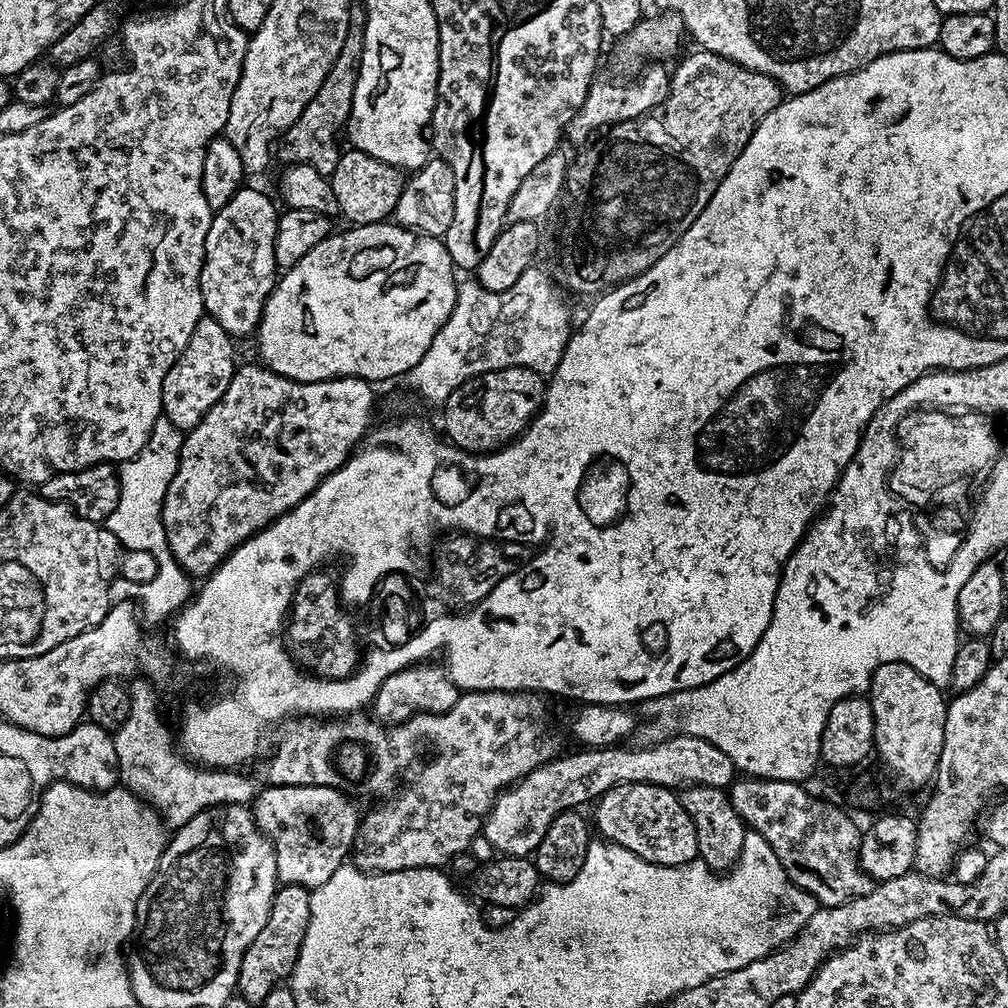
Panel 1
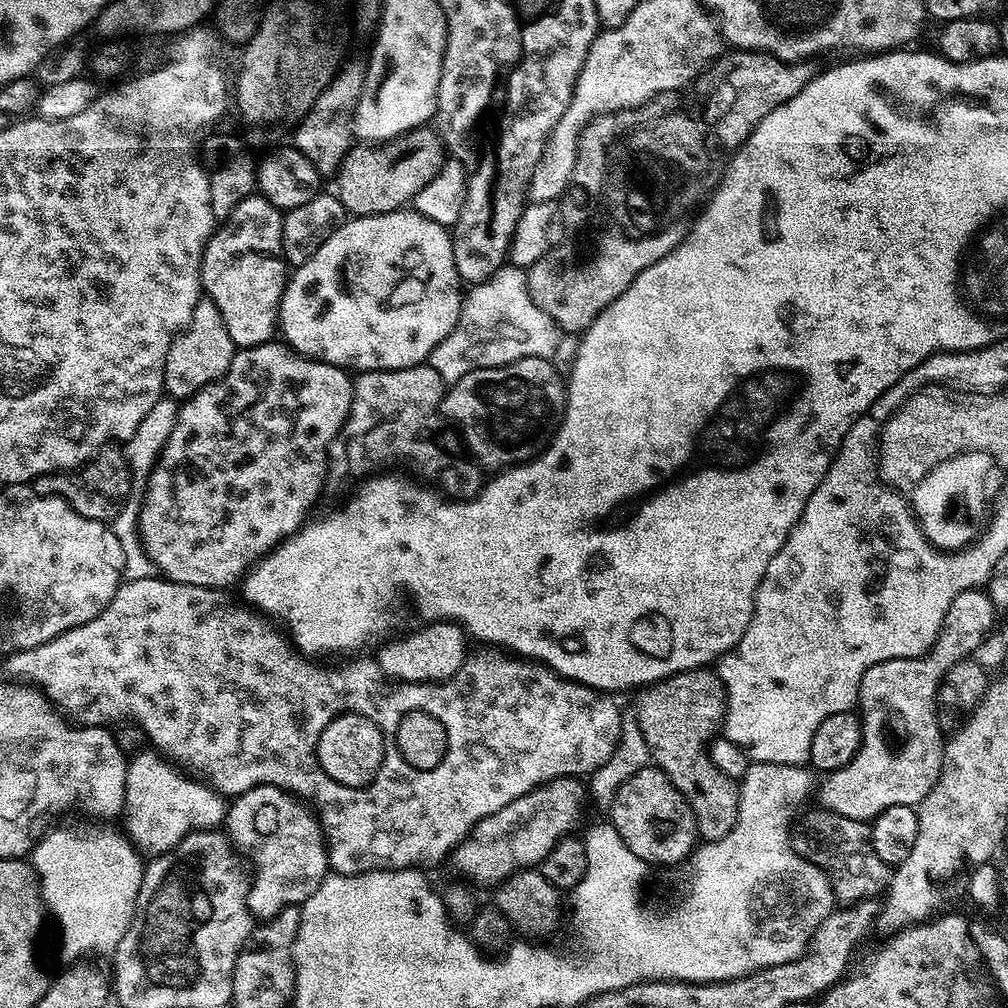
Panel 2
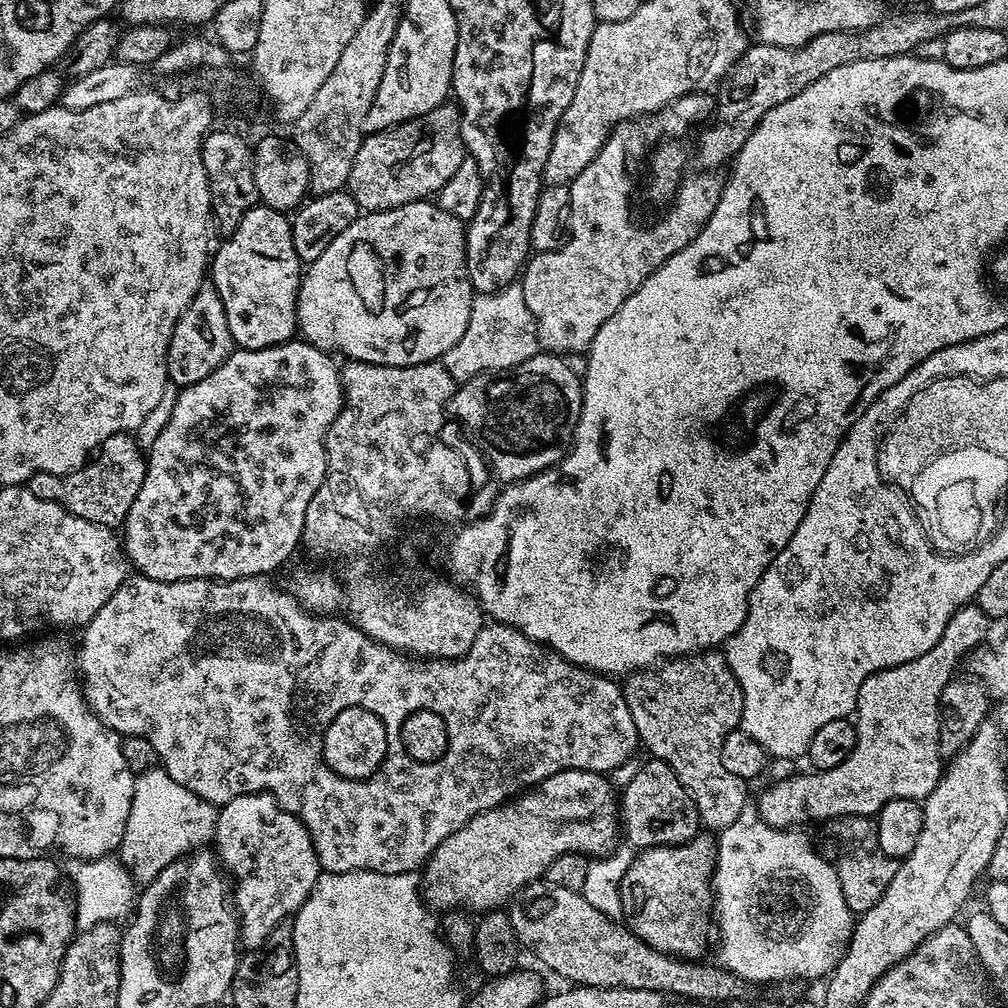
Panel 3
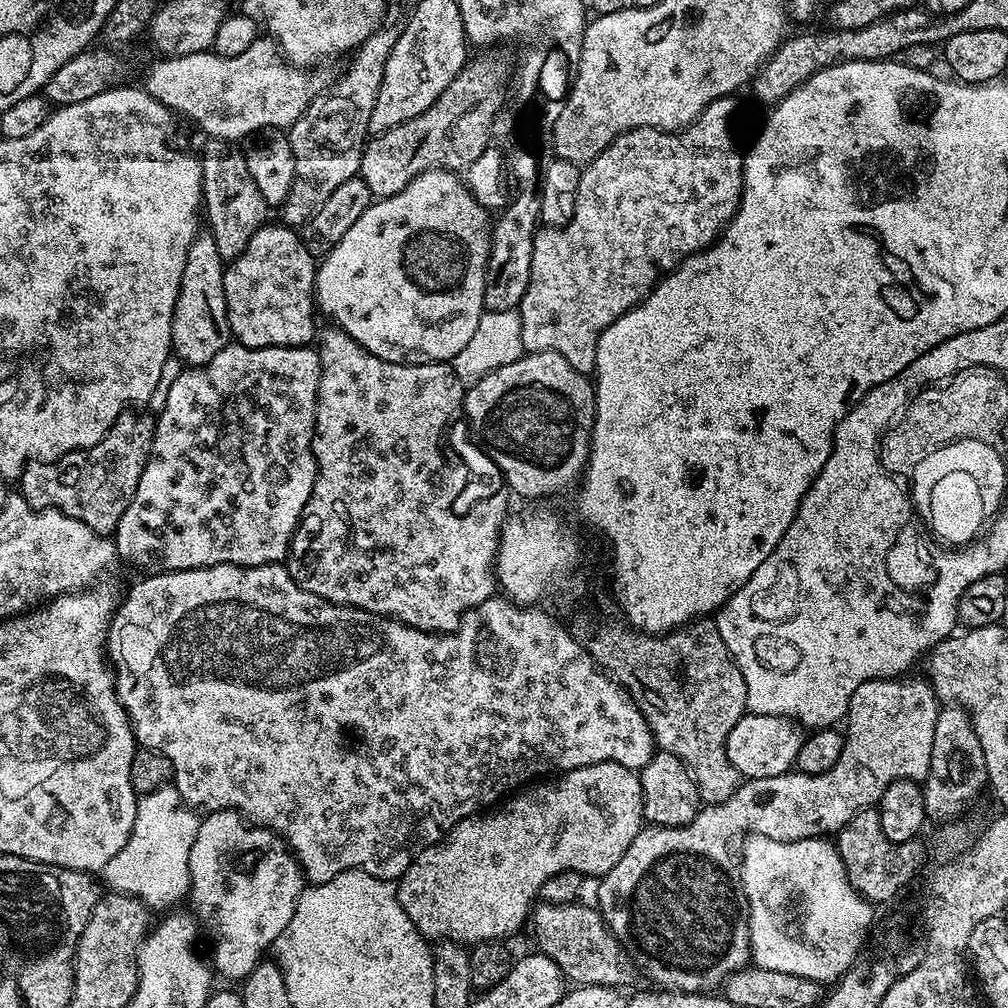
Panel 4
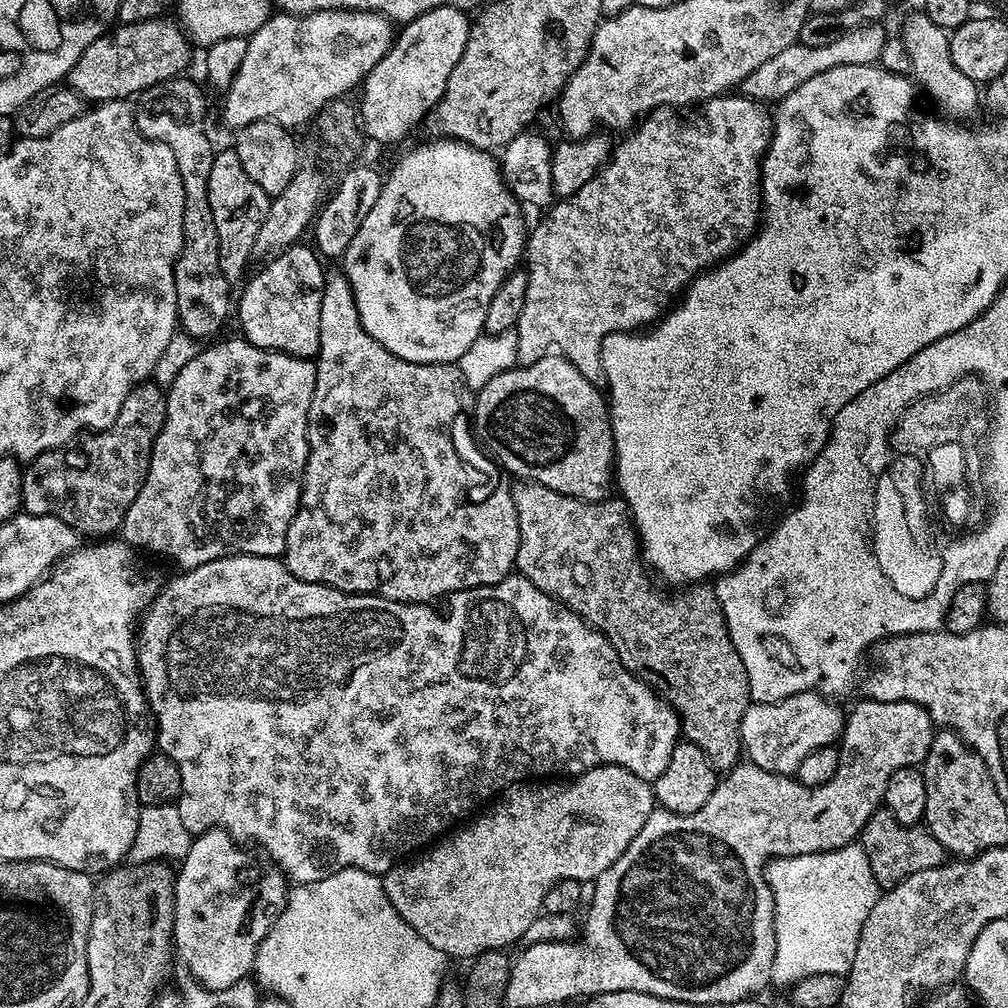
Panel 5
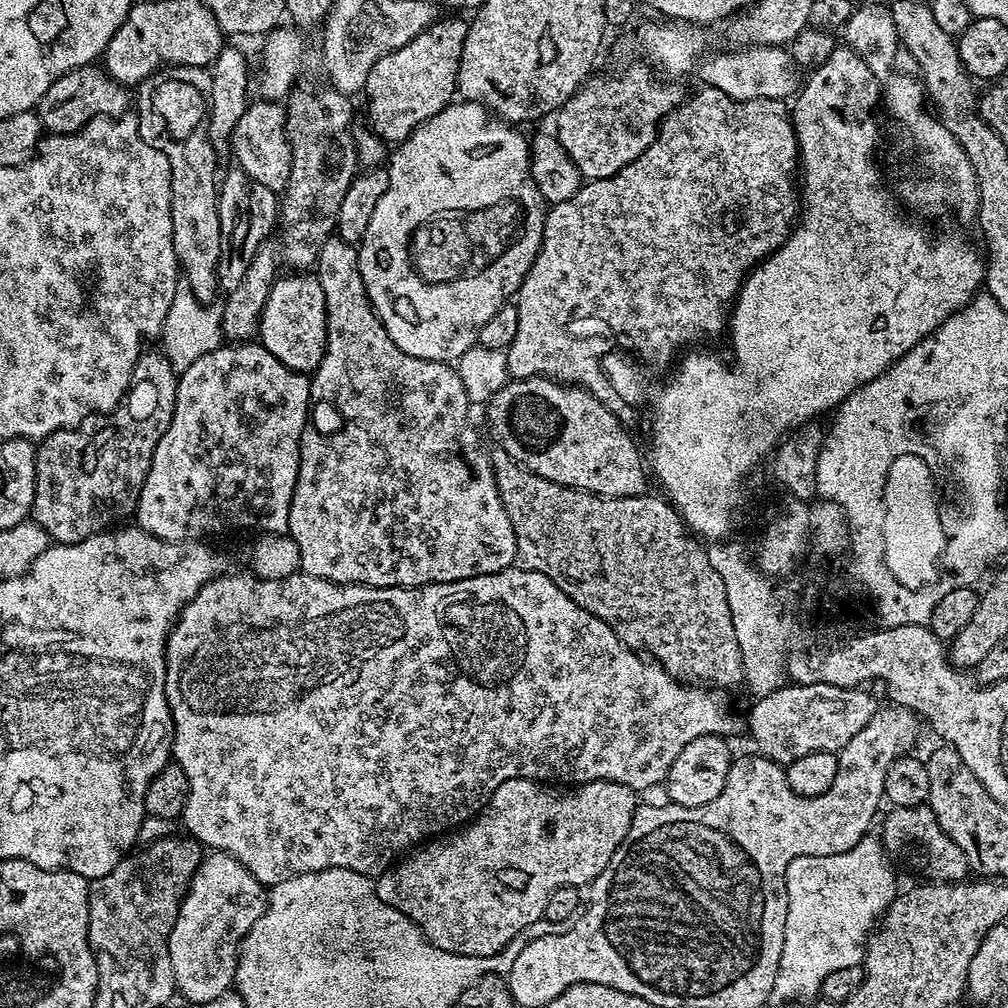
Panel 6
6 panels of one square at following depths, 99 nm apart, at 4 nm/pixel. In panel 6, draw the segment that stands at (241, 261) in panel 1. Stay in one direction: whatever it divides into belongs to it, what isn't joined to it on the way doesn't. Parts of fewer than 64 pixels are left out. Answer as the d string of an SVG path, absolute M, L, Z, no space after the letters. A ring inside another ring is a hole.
M281 275L269 291L260 314L258 340L287 368L311 374L322 362L326 350L326 298L322 298L322 286L315 275L288 275L292 276Z

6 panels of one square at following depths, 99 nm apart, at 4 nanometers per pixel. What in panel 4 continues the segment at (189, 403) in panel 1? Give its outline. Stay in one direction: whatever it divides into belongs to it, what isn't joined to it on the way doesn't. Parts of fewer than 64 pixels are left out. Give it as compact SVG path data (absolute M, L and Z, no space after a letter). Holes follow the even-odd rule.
M201 231L186 258L186 270L182 272L182 282L172 315L172 351L184 366L199 366L210 362L210 358L227 348L233 339L224 293L225 267L226 261L222 254L218 254L218 246L211 231Z

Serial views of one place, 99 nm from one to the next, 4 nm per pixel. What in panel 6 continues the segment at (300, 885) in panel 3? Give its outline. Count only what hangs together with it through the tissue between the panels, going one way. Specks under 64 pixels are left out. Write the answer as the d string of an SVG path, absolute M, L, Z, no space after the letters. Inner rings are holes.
M217 851L203 857L168 939L168 957L179 995L184 995L193 1006L199 1006L233 987L240 943L254 922L262 918L265 903L265 885L250 875L234 857Z

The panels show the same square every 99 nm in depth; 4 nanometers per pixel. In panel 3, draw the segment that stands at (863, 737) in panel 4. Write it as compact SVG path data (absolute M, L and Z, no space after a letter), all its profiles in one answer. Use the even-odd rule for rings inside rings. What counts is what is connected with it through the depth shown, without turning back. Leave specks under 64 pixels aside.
M974 602L965 604L963 608L950 618L950 622L946 626L946 630L942 630L942 638L938 638L938 642L934 646L930 646L930 650L926 650L926 654L922 654L918 658L914 658L905 664L899 664L893 668L887 668L881 672L870 674L862 682L862 686L858 690L858 702L856 703L856 710L854 713L854 723L856 726L856 745L850 754L850 758L846 758L846 762L842 762L842 766L834 766L834 770L826 770L825 772L818 772L815 770L809 771L809 776L799 776L793 774L784 780L777 780L769 783L769 788L765 790L760 796L760 804L758 803L758 811L762 819L767 824L775 828L791 829L793 826L800 826L803 820L816 820L815 822L823 822L832 820L835 816L870 816L875 817L882 810L882 806L886 806L886 802L897 800L898 798L906 798L907 800L919 800L923 802L925 798L934 790L934 786L938 786L940 777L942 775L942 753L940 750L940 695L942 690L948 684L953 676L957 675L958 668L956 663L963 661L965 657L971 653L973 648L979 648L985 643L984 640L988 636L988 627L990 621L986 614L982 614L982 610ZM698 834L684 844L643 849L633 859L620 888L627 927L651 948L677 958L700 958L708 948L710 885L716 871L717 841L704 835L708 834Z

